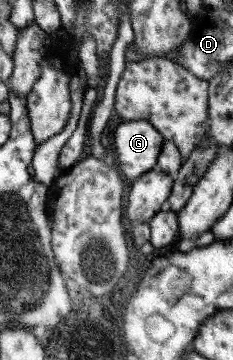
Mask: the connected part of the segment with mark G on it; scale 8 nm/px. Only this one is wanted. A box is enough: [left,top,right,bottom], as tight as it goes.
[113,120,163,180]

